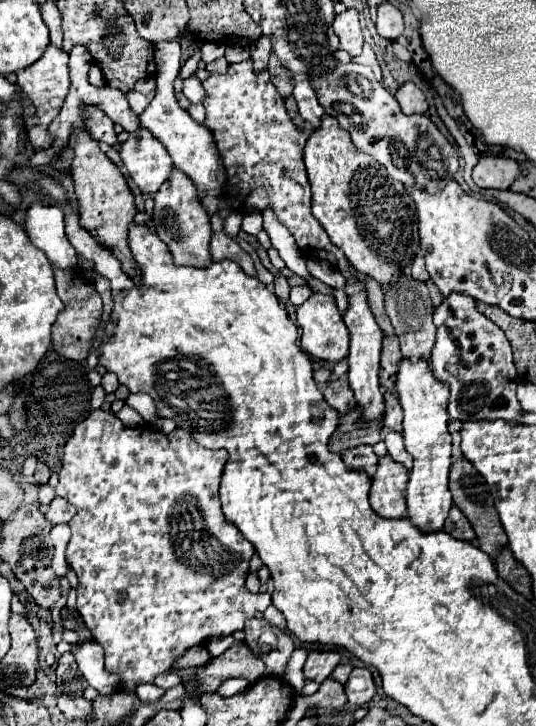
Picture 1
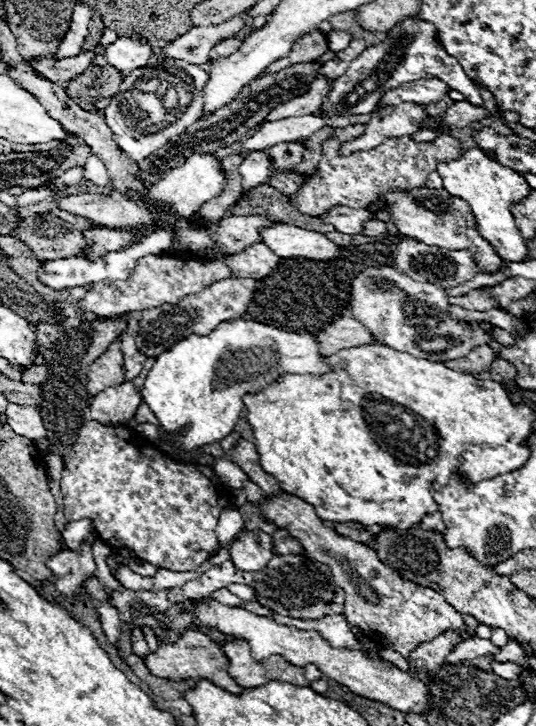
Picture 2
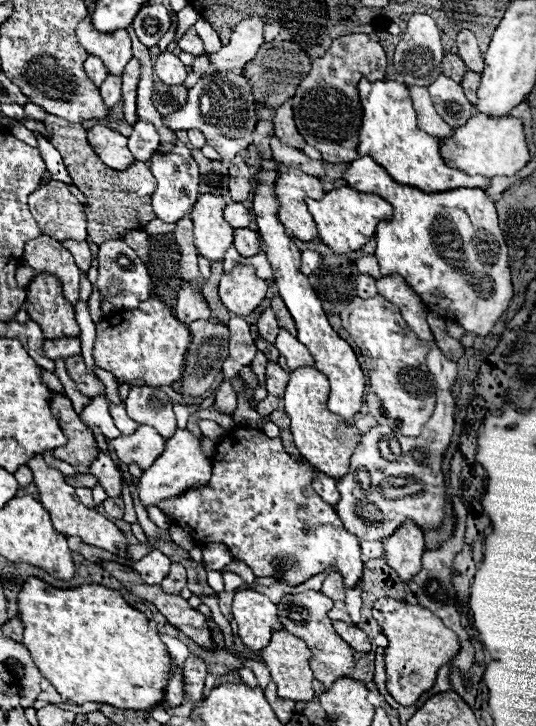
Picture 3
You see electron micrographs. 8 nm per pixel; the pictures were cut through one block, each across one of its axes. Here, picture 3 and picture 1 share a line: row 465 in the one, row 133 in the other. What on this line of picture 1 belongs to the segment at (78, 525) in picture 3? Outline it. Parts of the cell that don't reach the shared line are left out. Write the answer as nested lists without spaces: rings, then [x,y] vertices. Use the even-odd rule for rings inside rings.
[[[50,44],[46,48],[46,52],[40,56],[38,62],[34,62],[32,66],[28,66],[24,70],[18,70],[16,76],[18,76],[18,80],[16,80],[18,86],[22,88],[22,92],[30,98],[30,102],[36,108],[36,116],[26,122],[26,126],[28,126],[28,140],[34,146],[34,150],[48,148],[52,144],[52,136],[48,134],[48,124],[58,116],[58,112],[60,112],[60,108],[64,104],[64,98],[68,94],[68,88],[70,88],[68,54],[64,54],[58,46]]]

